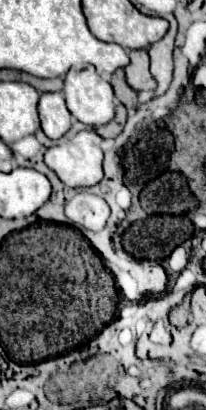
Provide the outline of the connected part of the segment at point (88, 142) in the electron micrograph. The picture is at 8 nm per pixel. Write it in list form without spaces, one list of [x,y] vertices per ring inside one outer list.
[[[84,130],[84,132],[78,132],[74,138],[62,142],[62,144],[56,144],[52,148],[46,150],[44,154],[44,162],[50,170],[56,172],[56,176],[70,188],[88,188],[88,186],[94,186],[102,180],[102,138],[94,132],[94,130]]]

